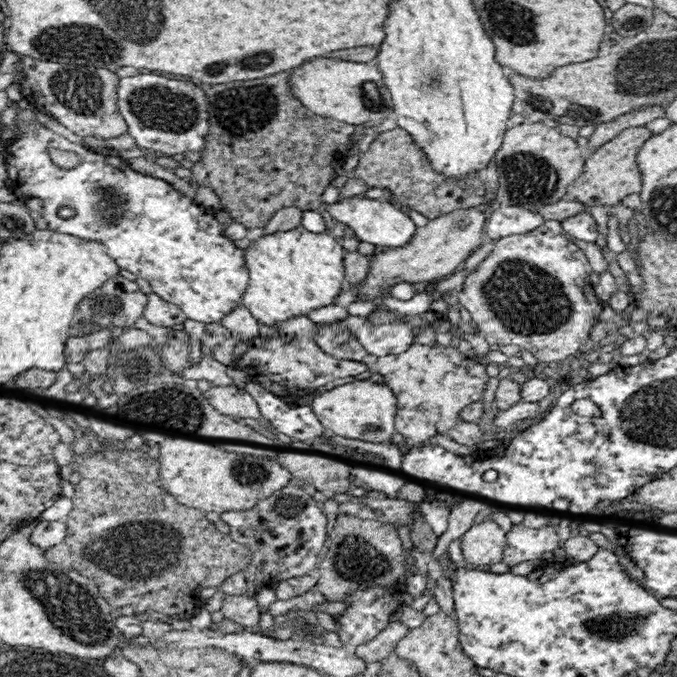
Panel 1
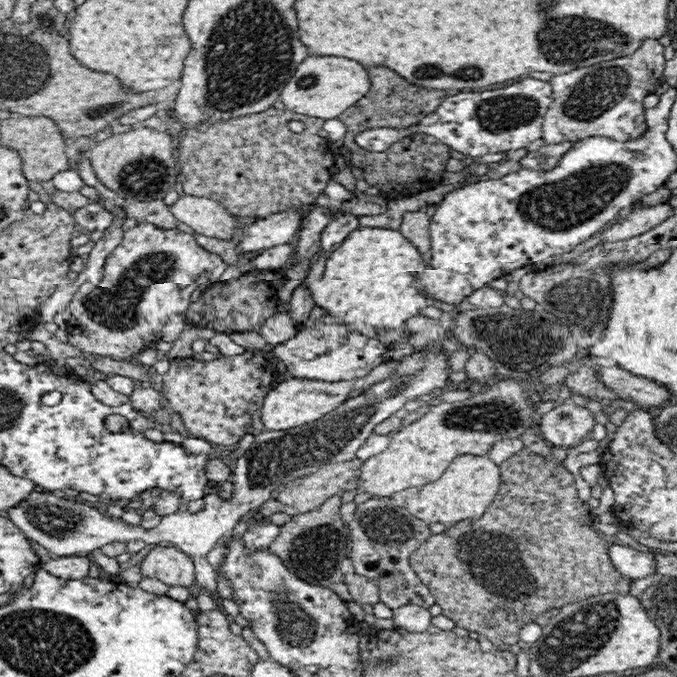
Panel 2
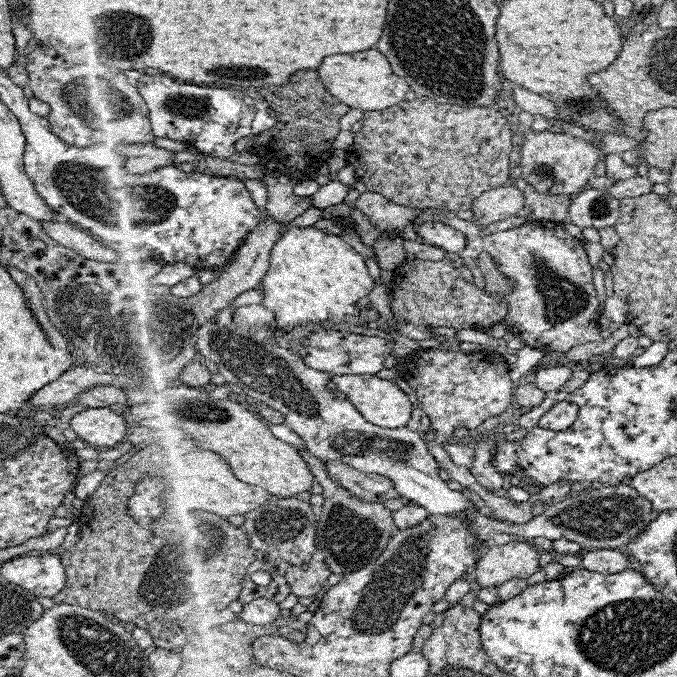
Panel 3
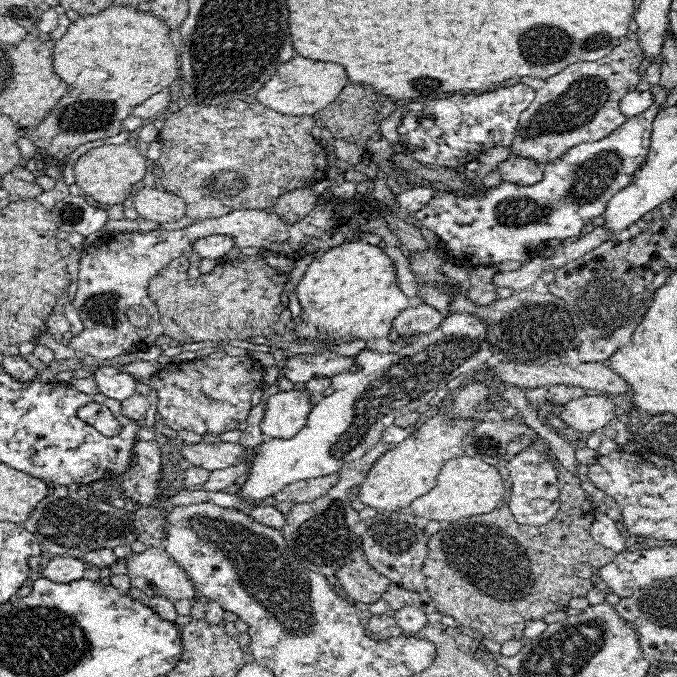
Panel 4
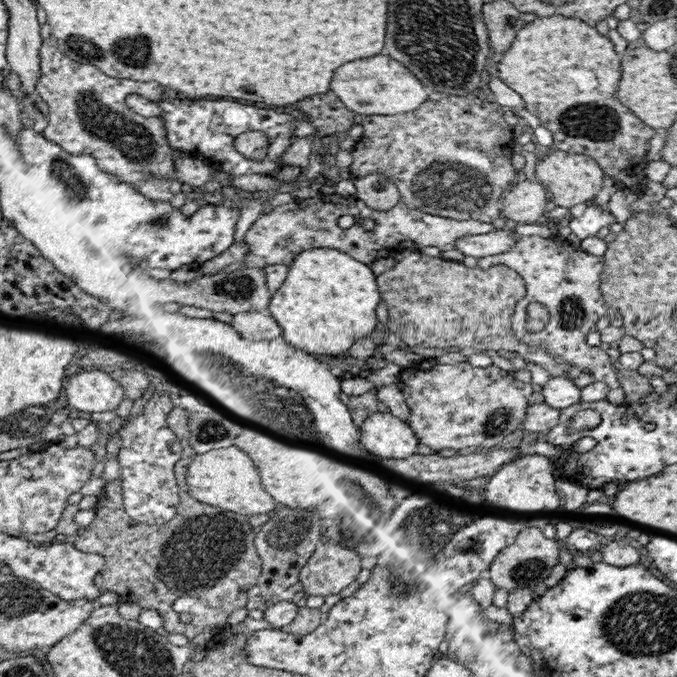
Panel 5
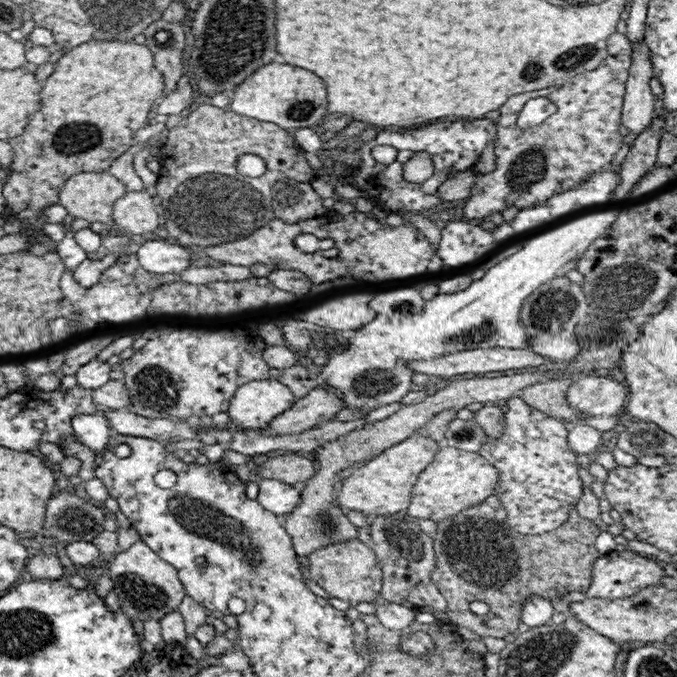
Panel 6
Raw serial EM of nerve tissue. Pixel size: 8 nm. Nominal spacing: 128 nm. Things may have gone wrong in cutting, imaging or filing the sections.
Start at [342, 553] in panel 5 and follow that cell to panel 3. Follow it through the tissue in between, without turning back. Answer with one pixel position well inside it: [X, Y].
[305, 580]

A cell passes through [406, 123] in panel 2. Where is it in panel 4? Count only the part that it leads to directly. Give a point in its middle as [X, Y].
[355, 117]

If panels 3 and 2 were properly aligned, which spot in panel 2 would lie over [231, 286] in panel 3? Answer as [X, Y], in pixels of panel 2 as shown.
[435, 294]

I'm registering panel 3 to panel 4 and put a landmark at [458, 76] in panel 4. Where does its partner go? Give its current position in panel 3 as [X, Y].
[217, 69]

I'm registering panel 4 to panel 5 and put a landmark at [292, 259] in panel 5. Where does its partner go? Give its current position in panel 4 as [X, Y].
[376, 255]

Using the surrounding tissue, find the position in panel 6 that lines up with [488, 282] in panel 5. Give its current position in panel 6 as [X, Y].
[187, 305]

